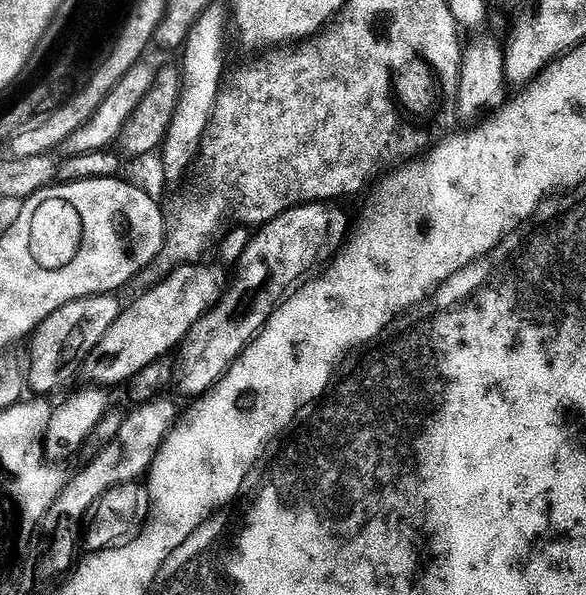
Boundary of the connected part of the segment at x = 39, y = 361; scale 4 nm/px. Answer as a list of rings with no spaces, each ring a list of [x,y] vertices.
[[[109,293],[96,297],[82,297],[65,303],[49,315],[35,330],[31,341],[31,361],[26,370],[26,384],[35,395],[51,395],[63,389],[75,376],[84,372],[91,359],[91,352],[105,339],[106,332],[117,322],[121,312],[120,298]]]

